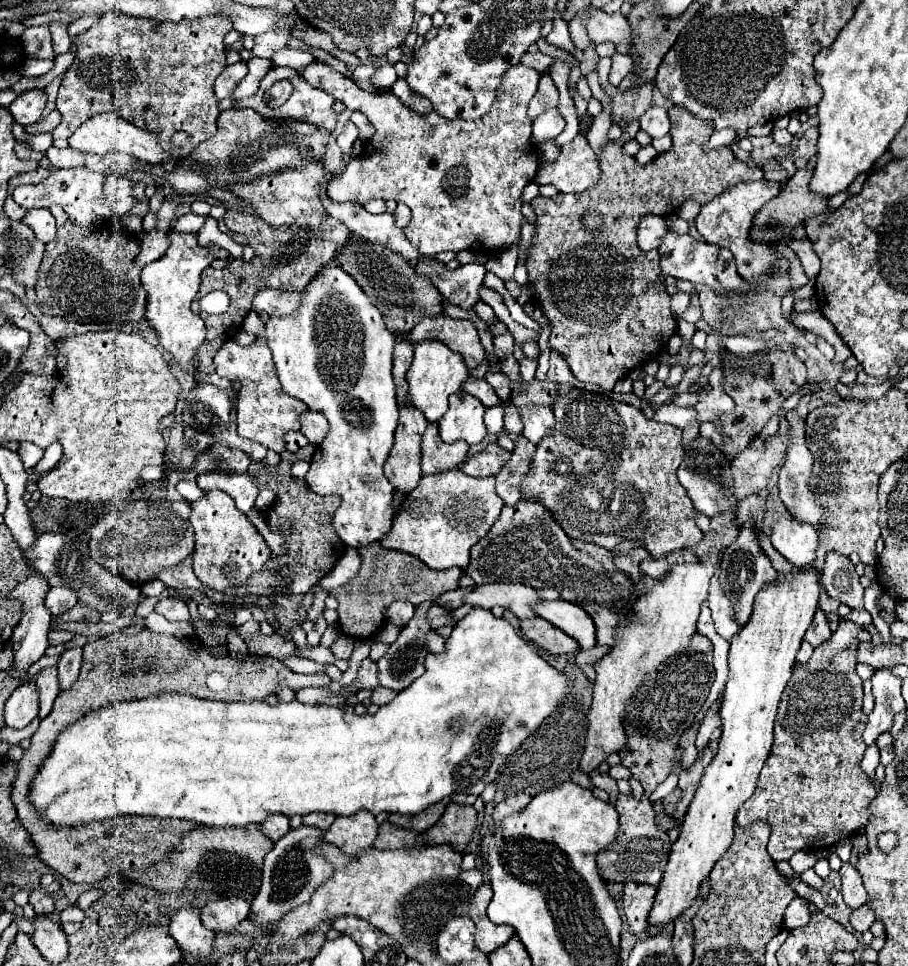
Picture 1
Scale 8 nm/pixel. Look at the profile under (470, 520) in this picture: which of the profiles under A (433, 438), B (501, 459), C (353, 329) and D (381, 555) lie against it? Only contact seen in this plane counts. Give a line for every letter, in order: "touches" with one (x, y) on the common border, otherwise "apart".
A: touches (440, 472)
B: touches (473, 476)
C: touches (388, 532)
D: touches (420, 559)

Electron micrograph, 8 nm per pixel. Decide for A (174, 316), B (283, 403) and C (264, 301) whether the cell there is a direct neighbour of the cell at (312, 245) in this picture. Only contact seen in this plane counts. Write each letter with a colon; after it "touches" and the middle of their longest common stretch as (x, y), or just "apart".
A: touches (199, 345)
B: touches (217, 351)
C: touches (273, 288)

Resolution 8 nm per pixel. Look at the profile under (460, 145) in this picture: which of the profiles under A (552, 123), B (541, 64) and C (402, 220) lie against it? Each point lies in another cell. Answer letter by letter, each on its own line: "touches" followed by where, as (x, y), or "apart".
A: touches (531, 135)
B: touches (531, 66)
C: touches (409, 210)

